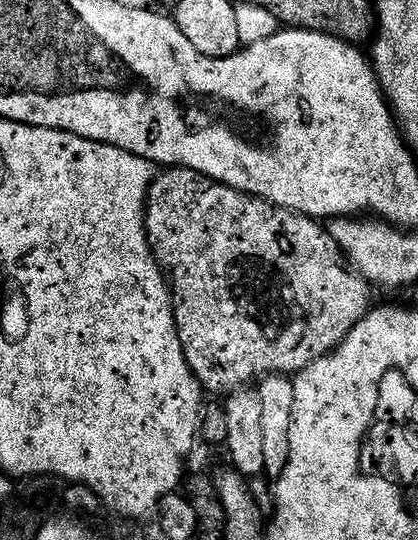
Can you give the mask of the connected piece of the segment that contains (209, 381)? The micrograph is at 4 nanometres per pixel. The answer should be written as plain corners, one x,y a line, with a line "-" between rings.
170,167
155,176
154,182
150,185
150,193
146,196
146,237
150,240
154,258
162,266
168,278
174,299
176,331
180,335
180,347
184,351
184,359
207,394
229,395
271,374
297,375
301,373
312,363
316,363
322,357
327,357
349,335
352,327
356,327
356,323
360,323
360,319
364,319
372,309
372,303
370,303
372,286
350,268
338,244
330,238
325,224
319,223
313,217
305,217
302,213
281,209
279,205
273,205
262,197
253,197
250,193
236,191
191,169

